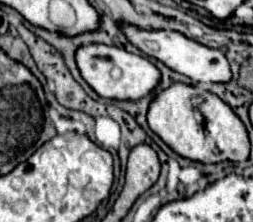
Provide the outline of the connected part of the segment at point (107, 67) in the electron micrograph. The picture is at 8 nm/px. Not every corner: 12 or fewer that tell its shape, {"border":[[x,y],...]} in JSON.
{"border":[[116,46],[78,48],[82,78],[110,100],[140,100],[160,70]]}

